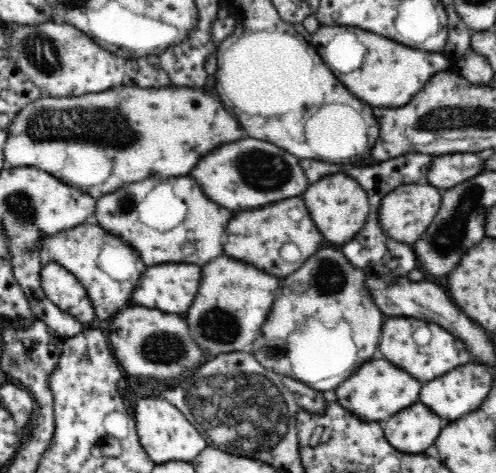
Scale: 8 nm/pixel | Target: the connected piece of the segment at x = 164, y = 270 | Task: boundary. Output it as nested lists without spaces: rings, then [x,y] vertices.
[[[160,264],[152,266],[142,274],[142,280],[132,296],[132,306],[144,306],[146,308],[158,308],[162,312],[172,312],[184,316],[196,298],[196,292],[200,288],[202,268],[196,264]]]

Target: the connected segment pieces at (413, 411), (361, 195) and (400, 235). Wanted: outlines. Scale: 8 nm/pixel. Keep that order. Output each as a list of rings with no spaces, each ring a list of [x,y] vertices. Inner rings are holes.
[[[414,404],[400,410],[384,424],[386,440],[404,454],[424,452],[434,444],[442,430],[442,418],[428,406]]]
[[[344,172],[320,177],[318,182],[309,185],[302,198],[326,244],[338,248],[358,234],[370,212],[367,192],[358,183],[356,177]]]
[[[418,183],[400,185],[382,198],[380,210],[378,210],[380,225],[392,239],[400,243],[408,243],[411,246],[432,224],[440,208],[440,200],[442,200],[440,189],[430,186],[430,183],[426,183],[424,186]]]

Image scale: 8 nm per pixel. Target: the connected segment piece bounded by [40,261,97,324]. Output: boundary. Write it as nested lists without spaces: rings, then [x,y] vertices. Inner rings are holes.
[[[54,261],[44,262],[40,282],[46,297],[80,323],[91,323],[97,317],[87,290],[76,275],[62,265]]]

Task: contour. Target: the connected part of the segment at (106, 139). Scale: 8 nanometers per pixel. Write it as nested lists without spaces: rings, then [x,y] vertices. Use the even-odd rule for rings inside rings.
[[[118,86],[106,92],[91,93],[92,96],[52,97],[44,94],[30,104],[26,104],[11,119],[8,136],[3,146],[3,166],[38,167],[50,174],[60,172],[66,164],[64,144],[68,141],[94,141],[96,146],[106,148],[106,156],[113,162],[108,182],[98,186],[86,186],[92,198],[114,192],[116,186],[130,182],[140,182],[148,176],[184,176],[188,174],[196,162],[208,154],[210,150],[236,142],[240,138],[249,138],[240,128],[236,118],[224,108],[215,90],[204,91],[204,88],[138,88],[138,86]]]

